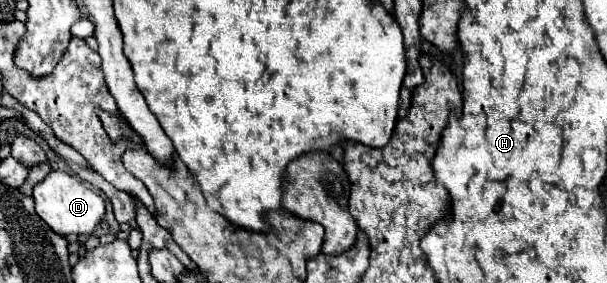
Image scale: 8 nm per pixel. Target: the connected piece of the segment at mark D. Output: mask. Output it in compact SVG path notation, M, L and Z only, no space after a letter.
M51 171L41 183L37 183L33 187L33 199L37 215L59 235L91 235L105 219L103 197L65 171Z

